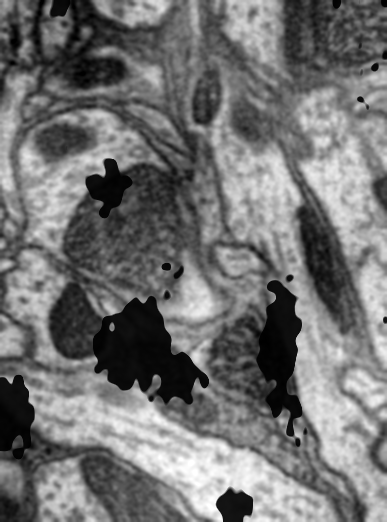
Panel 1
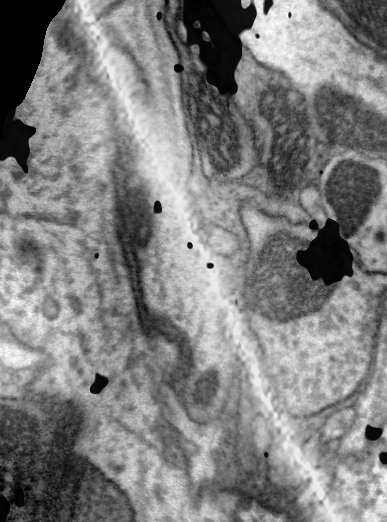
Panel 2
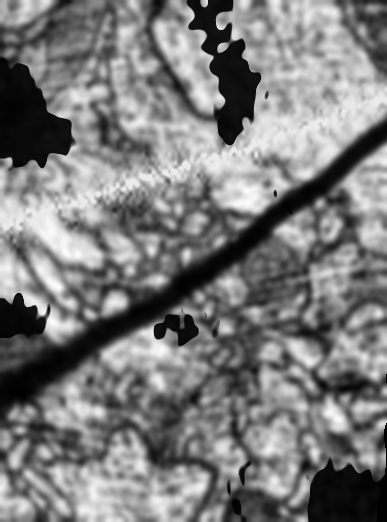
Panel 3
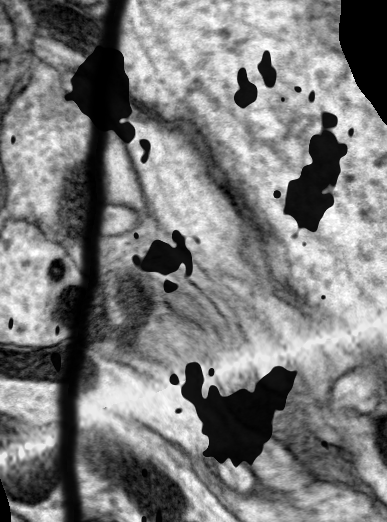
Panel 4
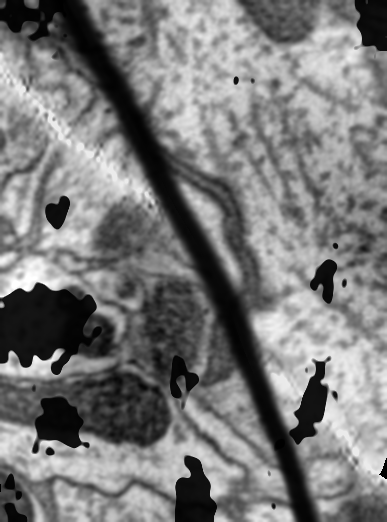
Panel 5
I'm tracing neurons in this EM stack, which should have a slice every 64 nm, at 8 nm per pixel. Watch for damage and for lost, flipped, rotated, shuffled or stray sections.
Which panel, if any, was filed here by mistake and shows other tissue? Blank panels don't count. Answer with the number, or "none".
3

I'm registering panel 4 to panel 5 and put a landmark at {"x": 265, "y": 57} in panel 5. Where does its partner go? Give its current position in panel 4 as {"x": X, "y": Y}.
{"x": 213, "y": 9}

